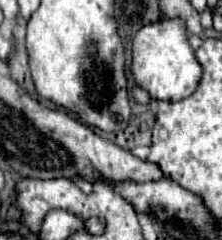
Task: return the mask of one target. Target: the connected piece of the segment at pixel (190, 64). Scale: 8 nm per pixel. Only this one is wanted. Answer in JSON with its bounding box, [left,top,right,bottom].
[132,20,202,102]

